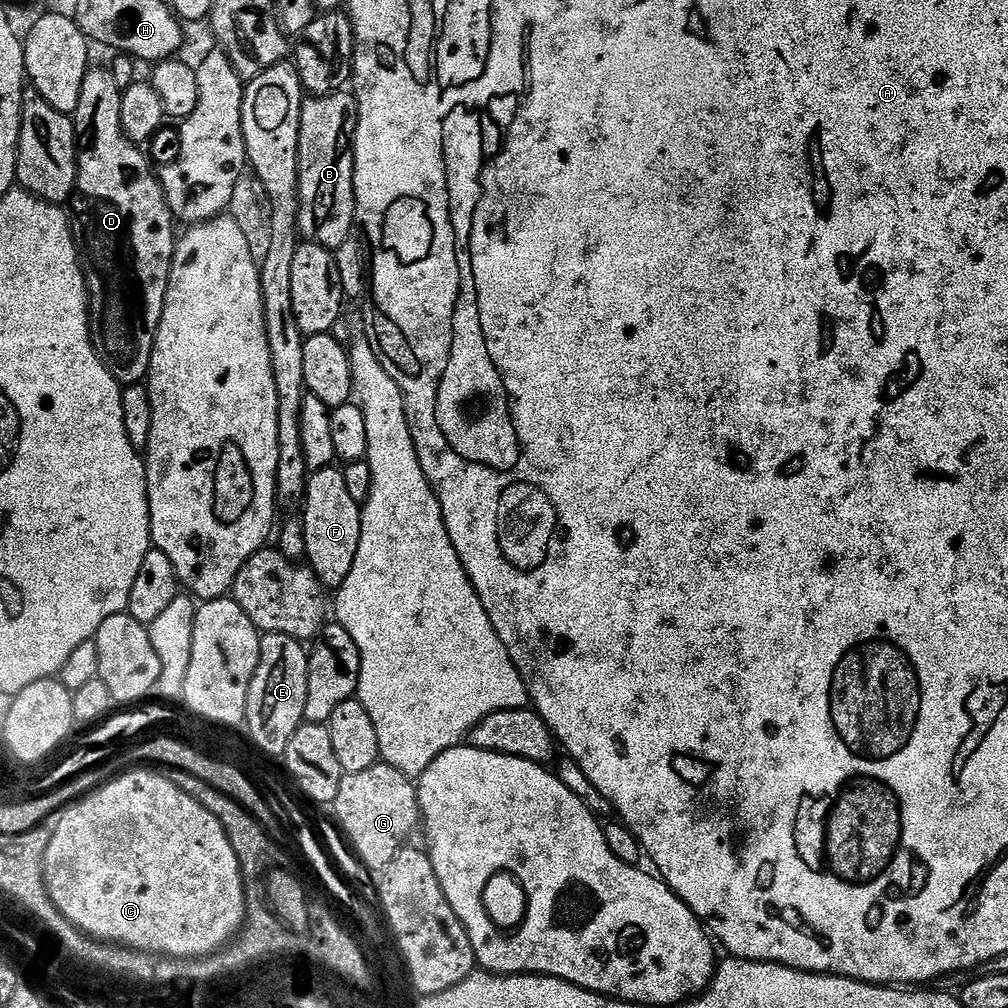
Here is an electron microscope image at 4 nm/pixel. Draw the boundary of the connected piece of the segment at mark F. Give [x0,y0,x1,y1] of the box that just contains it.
[302,466,362,589]

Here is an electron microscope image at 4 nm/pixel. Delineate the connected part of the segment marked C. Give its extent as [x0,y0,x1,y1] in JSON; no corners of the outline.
[44,766,248,960]

